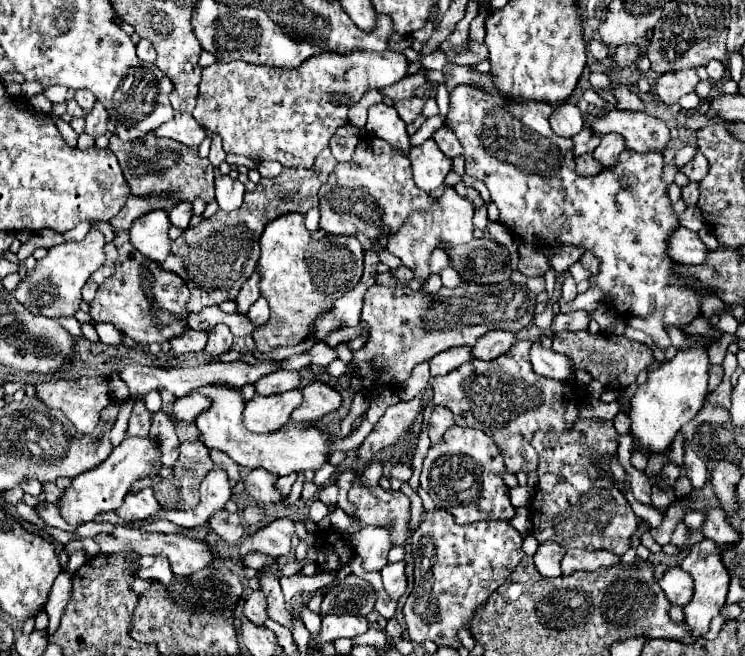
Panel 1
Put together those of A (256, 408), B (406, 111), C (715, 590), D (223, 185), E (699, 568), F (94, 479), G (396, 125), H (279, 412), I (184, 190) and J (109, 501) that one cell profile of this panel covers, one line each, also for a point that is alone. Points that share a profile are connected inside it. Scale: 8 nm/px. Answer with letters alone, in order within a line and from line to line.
A H
B
C E
D
F J
G
I

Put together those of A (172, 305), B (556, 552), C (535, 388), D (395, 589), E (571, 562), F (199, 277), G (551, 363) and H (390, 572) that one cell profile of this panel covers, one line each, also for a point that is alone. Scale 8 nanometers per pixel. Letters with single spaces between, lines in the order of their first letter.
A
B
C
D H
E
F
G

